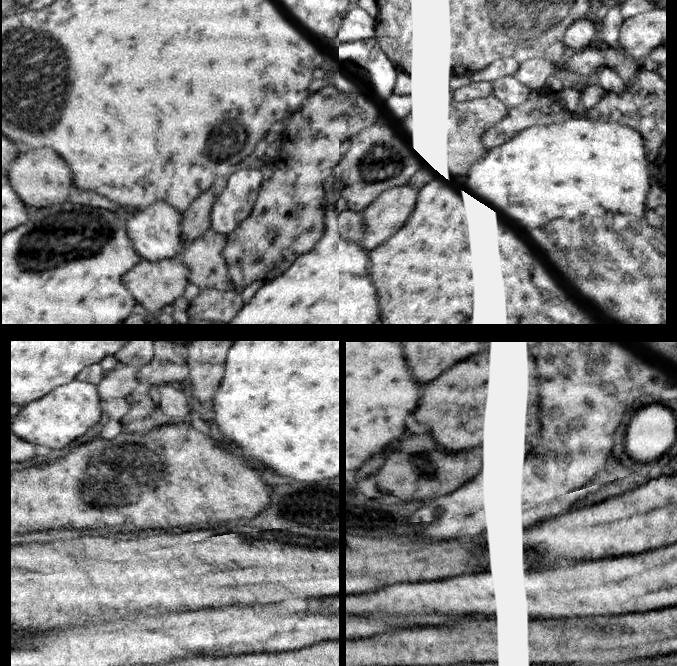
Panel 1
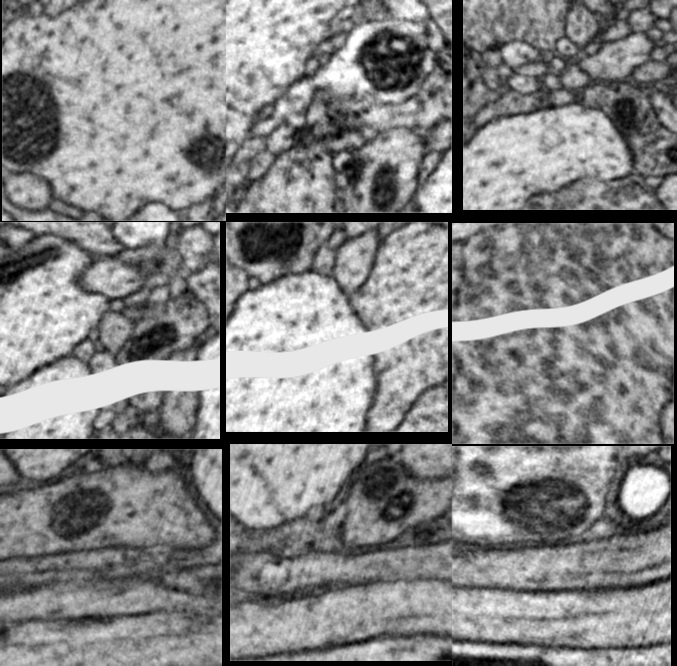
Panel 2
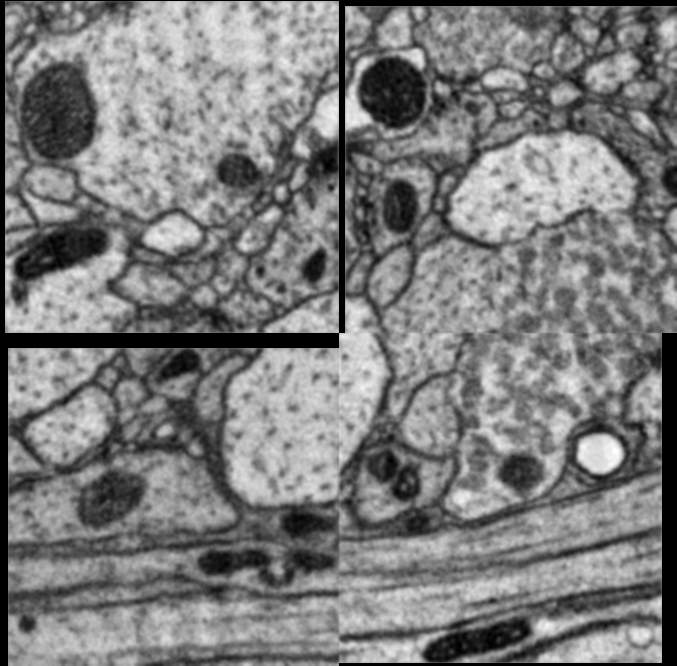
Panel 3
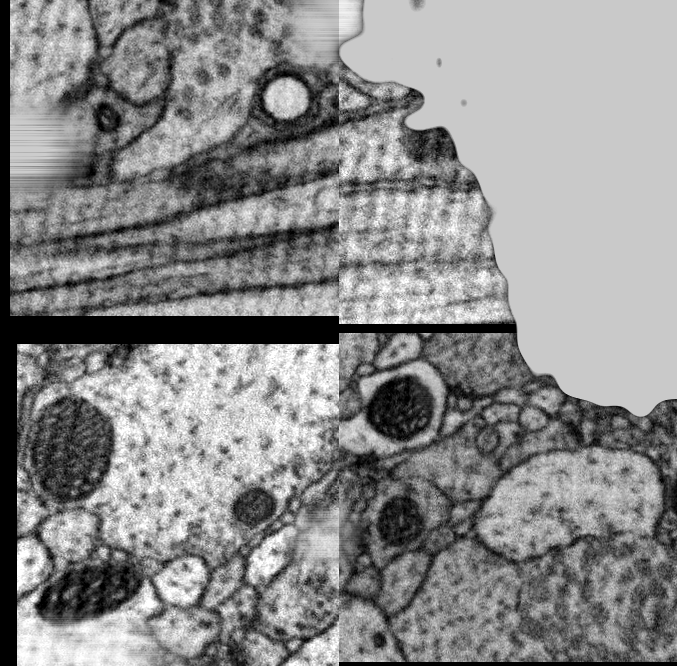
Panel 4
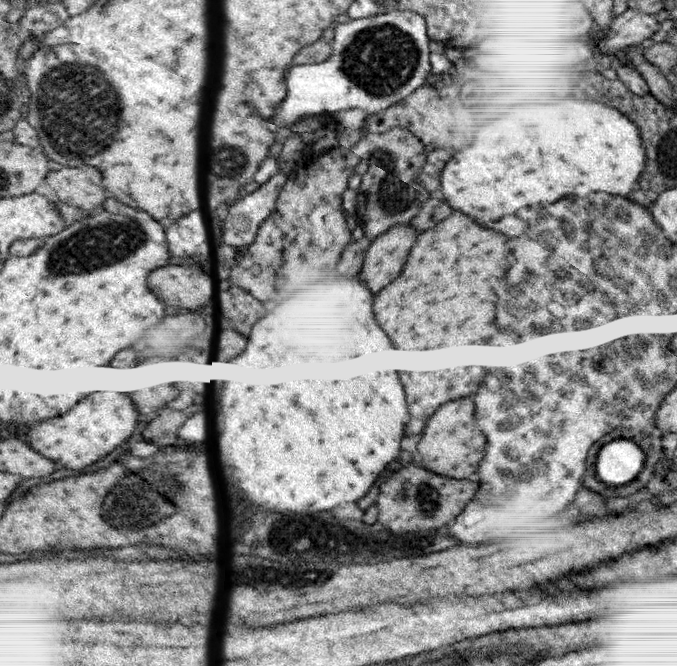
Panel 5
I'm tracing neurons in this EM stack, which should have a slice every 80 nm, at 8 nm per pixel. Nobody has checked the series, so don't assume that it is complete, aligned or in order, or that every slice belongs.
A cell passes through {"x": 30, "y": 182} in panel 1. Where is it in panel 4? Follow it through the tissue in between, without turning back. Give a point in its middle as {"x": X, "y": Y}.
{"x": 75, "y": 535}

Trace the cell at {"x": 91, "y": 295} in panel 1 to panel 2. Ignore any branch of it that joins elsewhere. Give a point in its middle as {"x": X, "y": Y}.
{"x": 5, "y": 318}

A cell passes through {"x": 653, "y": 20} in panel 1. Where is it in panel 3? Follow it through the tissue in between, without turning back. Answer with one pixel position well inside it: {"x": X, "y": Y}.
{"x": 602, "y": 77}

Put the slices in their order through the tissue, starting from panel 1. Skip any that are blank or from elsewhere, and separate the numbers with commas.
1, 4, 5, 3, 2

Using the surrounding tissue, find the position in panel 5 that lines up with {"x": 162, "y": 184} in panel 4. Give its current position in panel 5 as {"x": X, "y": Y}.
{"x": 492, "y": 552}

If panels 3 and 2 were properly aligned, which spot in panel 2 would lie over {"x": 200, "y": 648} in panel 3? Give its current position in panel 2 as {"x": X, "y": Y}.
{"x": 193, "y": 664}

